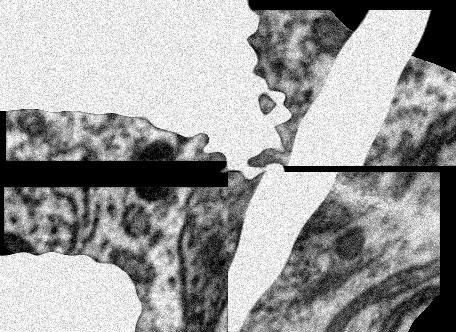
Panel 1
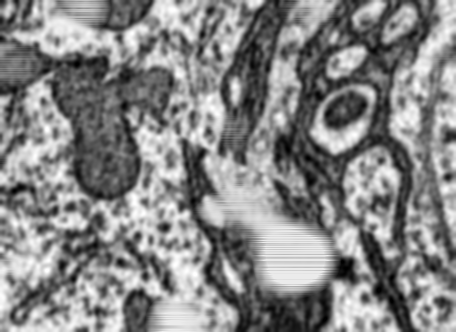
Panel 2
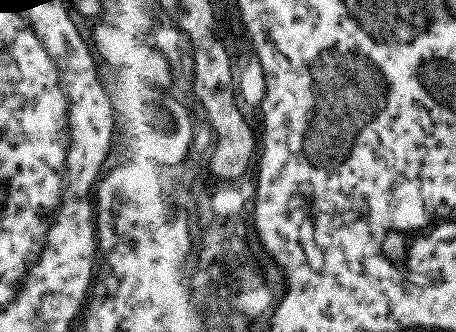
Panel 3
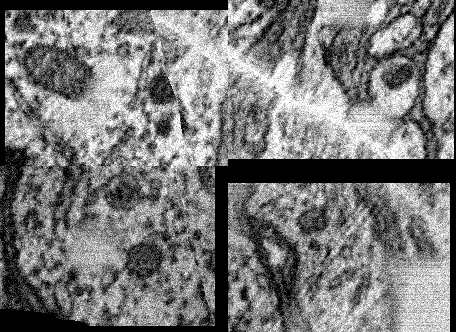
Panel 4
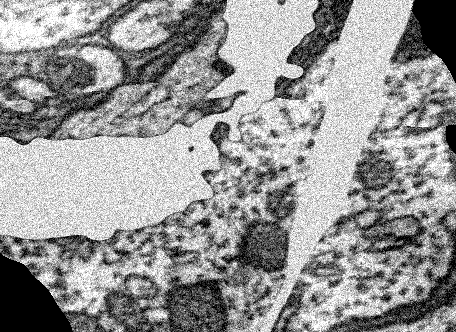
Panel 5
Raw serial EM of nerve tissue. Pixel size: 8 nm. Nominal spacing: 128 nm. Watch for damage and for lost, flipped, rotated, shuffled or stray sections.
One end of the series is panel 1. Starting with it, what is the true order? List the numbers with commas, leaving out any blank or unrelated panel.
1, 4, 5, 2, 3

